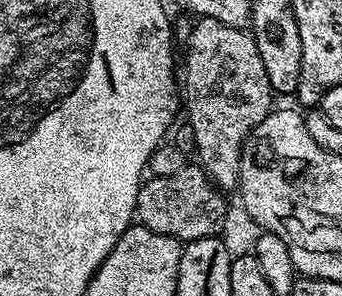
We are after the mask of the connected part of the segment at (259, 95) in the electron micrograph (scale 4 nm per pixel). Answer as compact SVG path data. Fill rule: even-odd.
M197 18L189 34L189 47L185 50L185 82L183 78L183 106L189 109L187 122L194 126L196 157L213 185L222 191L238 185L241 177L241 148L247 135L274 109L275 93L268 82L259 48L252 33L239 28L227 28L217 18Z

